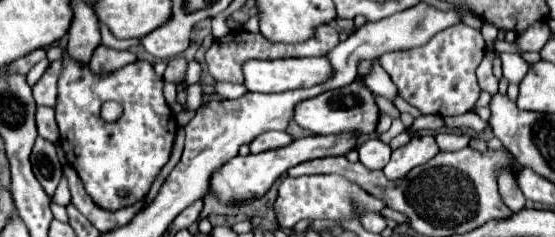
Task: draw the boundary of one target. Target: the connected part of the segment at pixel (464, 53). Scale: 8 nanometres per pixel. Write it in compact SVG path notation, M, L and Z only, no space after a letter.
M460 22L438 32L426 46L404 52L388 52L378 58L378 61L400 90L400 96L410 106L418 108L422 114L458 116L470 112L480 98L476 68L482 62L484 52L486 44L482 40L482 34L476 28Z

